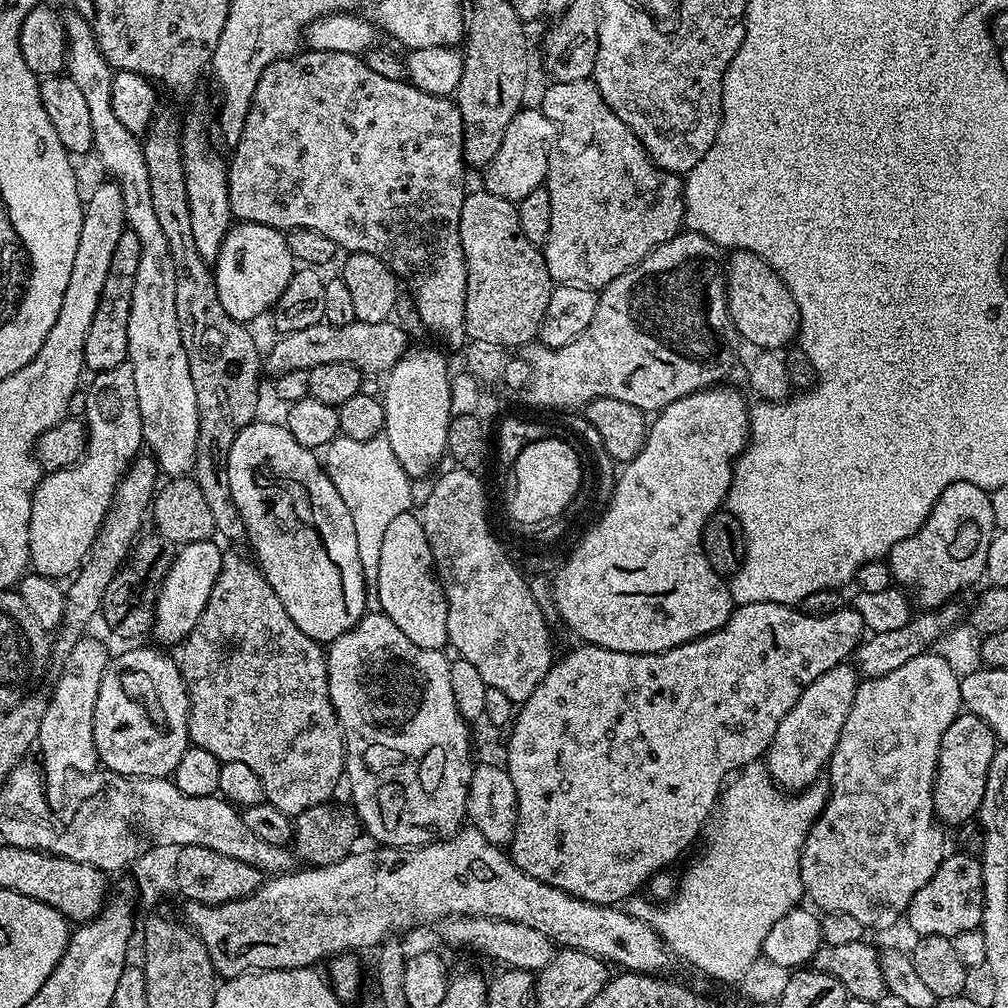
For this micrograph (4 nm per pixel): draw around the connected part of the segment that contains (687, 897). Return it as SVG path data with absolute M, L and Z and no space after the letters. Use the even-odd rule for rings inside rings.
M763 763L745 764L735 779L723 789L715 817L716 829L704 853L685 870L684 877L679 877L676 895L663 906L648 898L632 898L627 901L626 911L650 925L663 938L673 957L681 956L698 971L712 976L713 981L720 982L722 977L732 976L732 960L736 960L736 964L748 964L748 960L756 964L752 956L758 961L761 959L763 940L770 933L770 928L795 909L801 903L800 896L802 900L805 895L800 877L800 855L808 831L828 802L829 791L827 783L817 782L803 792L789 794L772 781L772 775ZM720 916L724 916L724 920L740 920L744 928L716 928L716 924L720 924Z

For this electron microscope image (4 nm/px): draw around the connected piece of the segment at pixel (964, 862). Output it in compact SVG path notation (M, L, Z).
M959 850L945 855L934 878L914 894L908 903L906 924L921 936L947 936L953 938L964 931L979 929L982 922L982 866L975 855Z

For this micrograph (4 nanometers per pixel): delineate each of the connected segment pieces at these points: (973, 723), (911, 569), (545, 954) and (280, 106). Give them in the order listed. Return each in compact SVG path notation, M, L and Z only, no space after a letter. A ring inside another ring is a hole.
M961 711L942 734L936 781L934 782L934 810L941 825L959 826L979 813L988 794L990 773L996 760L996 735L973 712Z
M954 482L942 490L919 533L888 551L891 579L910 590L921 609L940 608L985 575L986 554L990 554L990 542L997 531L991 495L970 482Z
M449 916L447 920L439 921L440 936L452 948L473 948L492 960L497 960L500 966L510 968L525 968L527 972L538 974L556 957L557 949L552 940L542 934L542 930L533 930L531 926L522 926L522 922L510 922L509 920L491 920L485 916Z
M301 50L294 56L288 56L285 60L276 60L273 64L266 66L264 73L258 78L258 84L254 90L252 101L248 106L246 120L242 126L242 132L238 138L238 142L231 149L232 160L227 161L228 165L228 193L230 194L230 206L232 207L233 217L237 221L247 222L250 224L265 224L271 228L279 228L287 230L290 228L305 228L306 230L318 230L322 234L326 234L326 238L330 238L345 253L361 252L362 254L374 254L374 258L378 258L390 269L394 275L401 281L404 280L412 287L412 296L416 299L416 312L420 315L420 320L445 344L443 347L463 349L466 343L468 331L466 330L466 258L462 254L462 242L460 241L460 219L462 218L462 202L466 195L466 187L464 188L464 172L466 173L466 165L464 163L464 131L462 130L462 114L458 110L458 106L449 97L435 96L434 94L426 94L422 90L418 90L411 82L404 80L391 80L390 78L382 78L382 74L378 74L375 70L370 70L370 66L366 66L366 62L360 56L354 54L338 54L337 52L313 52L311 50Z

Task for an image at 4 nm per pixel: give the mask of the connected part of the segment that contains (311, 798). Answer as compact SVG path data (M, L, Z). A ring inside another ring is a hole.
M230 550L224 552L222 570L214 582L214 590L210 590L206 610L202 610L194 630L179 645L178 663L188 691L187 711L189 710L189 712L186 712L186 736L195 747L210 750L210 754L214 754L221 762L243 762L244 765L250 766L250 770L254 770L254 774L258 774L258 782L262 782L265 801L275 806L285 816L295 818L302 810L313 808L333 799L332 791L335 790L336 783L339 780L341 783L342 777L345 775L344 735L328 693L328 657L325 649L315 640L307 637L291 621L285 607L279 601L278 595L271 588L270 582L264 577L260 568L251 559L249 560L244 556L239 556L236 552L230 552Z

